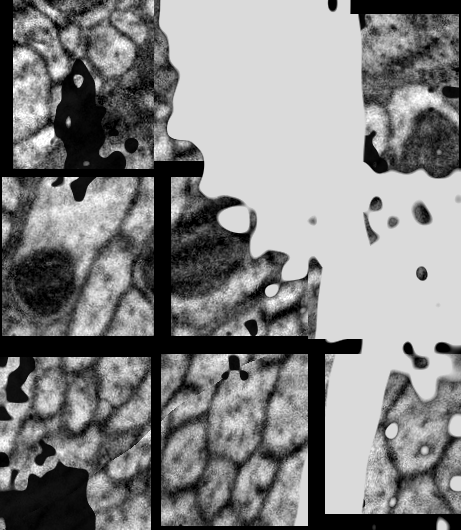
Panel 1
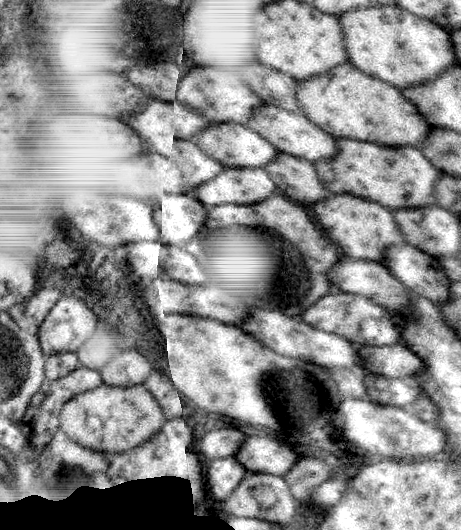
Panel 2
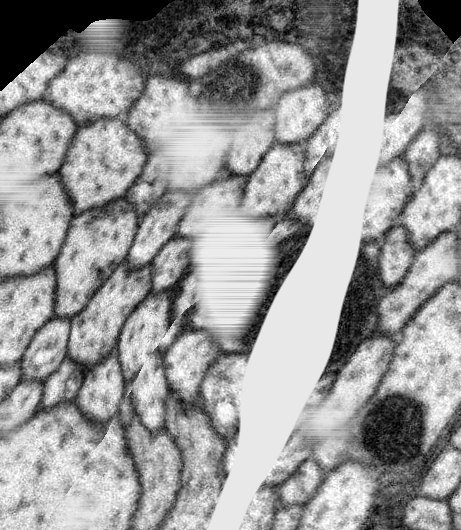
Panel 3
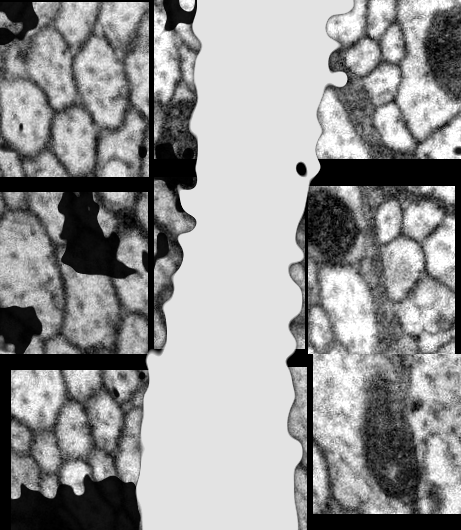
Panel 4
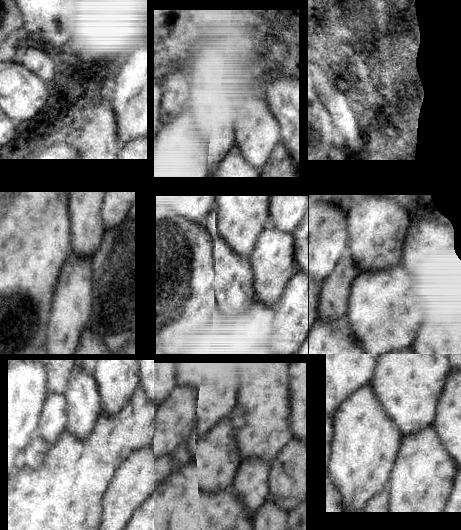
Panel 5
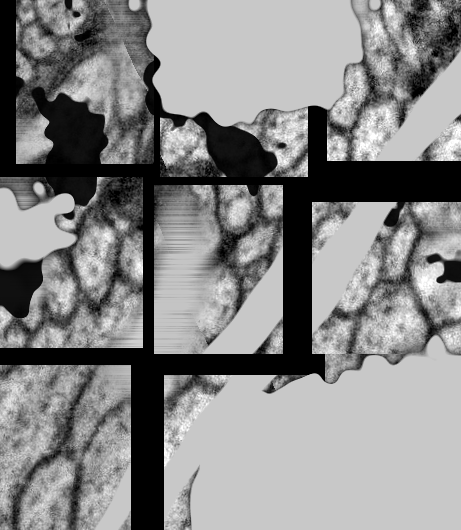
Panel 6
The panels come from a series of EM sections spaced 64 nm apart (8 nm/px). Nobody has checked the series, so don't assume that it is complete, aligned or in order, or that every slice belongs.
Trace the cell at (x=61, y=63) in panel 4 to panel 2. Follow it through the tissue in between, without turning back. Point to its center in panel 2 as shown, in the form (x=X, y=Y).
(x=168, y=82)

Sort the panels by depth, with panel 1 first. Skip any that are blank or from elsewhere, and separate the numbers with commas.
1, 2, 3, 5, 6, 4

